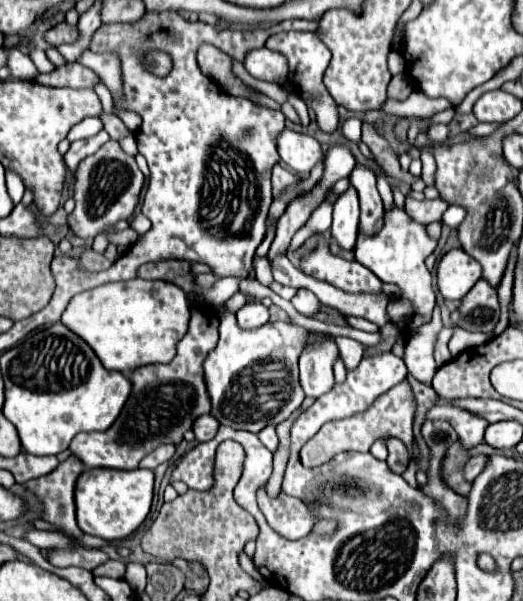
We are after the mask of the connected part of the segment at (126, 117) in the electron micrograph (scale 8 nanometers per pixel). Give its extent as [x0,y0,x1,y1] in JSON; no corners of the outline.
[114,106,142,131]

